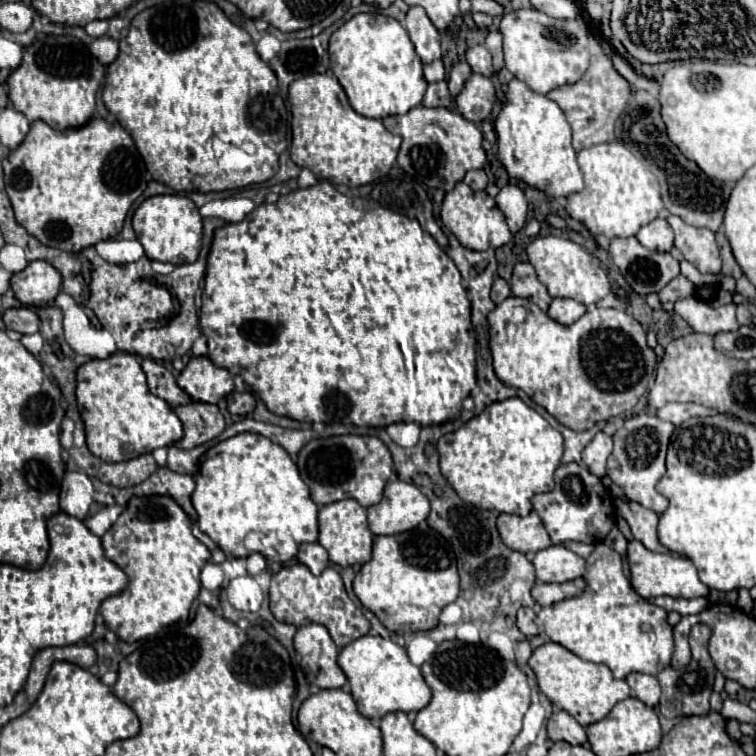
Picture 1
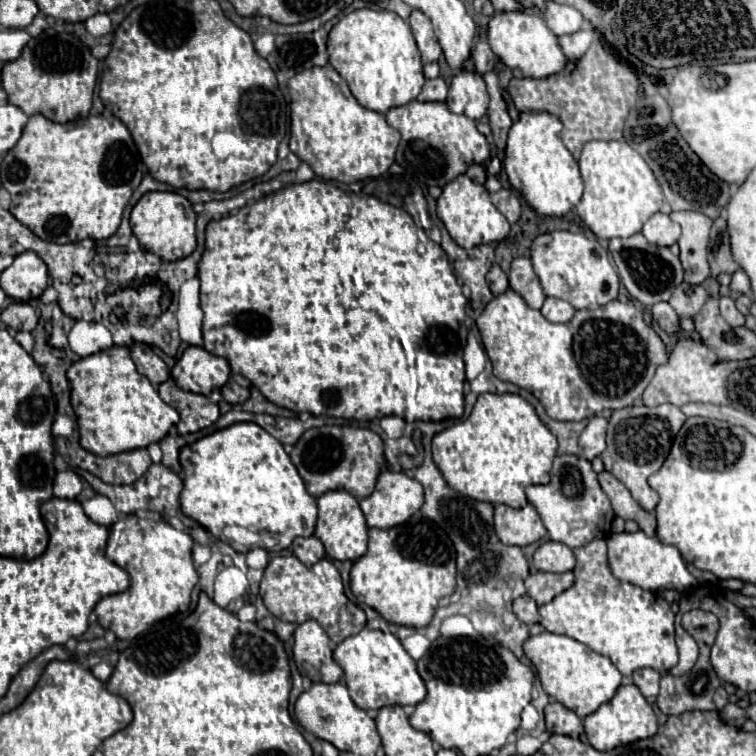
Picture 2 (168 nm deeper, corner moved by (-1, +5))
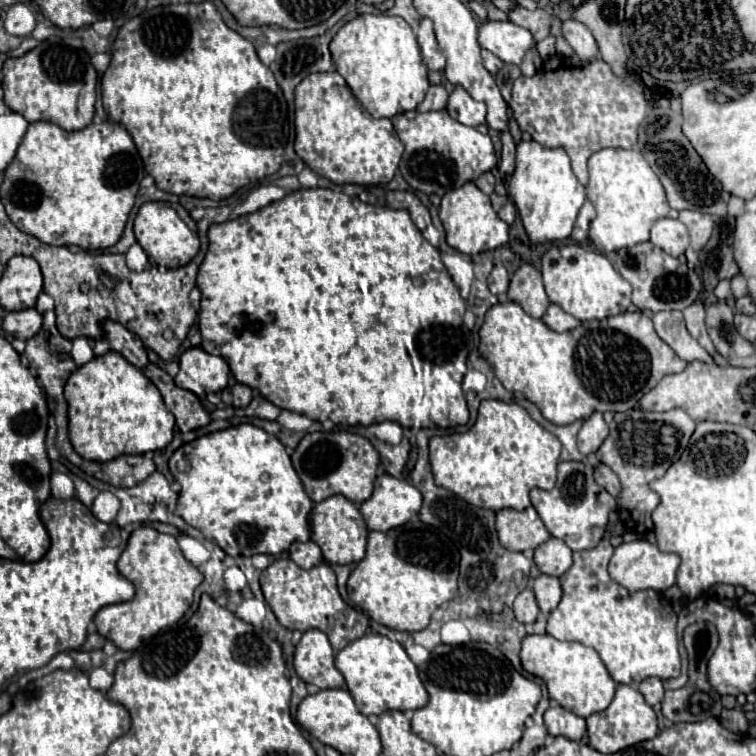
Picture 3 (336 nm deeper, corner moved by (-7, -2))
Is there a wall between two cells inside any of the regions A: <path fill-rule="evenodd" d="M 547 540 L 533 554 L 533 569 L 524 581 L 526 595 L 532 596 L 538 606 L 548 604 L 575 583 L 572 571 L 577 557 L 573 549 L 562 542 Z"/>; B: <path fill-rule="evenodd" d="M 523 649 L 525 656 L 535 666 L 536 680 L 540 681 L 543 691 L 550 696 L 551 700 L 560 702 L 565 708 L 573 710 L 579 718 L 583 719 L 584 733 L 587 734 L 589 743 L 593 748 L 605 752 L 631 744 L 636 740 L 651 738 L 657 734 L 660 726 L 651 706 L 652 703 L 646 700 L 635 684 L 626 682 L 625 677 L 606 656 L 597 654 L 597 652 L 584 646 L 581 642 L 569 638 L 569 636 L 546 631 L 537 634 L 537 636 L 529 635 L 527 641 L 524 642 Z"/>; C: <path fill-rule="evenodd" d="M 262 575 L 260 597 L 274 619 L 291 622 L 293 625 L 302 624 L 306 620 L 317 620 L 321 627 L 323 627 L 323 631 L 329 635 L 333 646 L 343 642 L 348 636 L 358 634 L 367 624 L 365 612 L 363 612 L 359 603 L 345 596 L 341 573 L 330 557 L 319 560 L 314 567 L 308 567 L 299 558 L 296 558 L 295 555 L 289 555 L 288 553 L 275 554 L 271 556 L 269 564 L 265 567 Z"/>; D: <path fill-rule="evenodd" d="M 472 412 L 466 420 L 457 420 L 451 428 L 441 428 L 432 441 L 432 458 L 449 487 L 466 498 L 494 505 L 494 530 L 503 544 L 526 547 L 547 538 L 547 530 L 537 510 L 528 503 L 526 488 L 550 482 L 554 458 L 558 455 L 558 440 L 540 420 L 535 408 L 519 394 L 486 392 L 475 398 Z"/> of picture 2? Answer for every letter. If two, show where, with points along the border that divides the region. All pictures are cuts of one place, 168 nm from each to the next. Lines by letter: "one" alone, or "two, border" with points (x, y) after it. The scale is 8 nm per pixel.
A: two, border (532, 569), (548, 572), (571, 571)
B: two, border (625, 683), (607, 701), (583, 719)
C: one
D: two, border (528, 503), (518, 508), (510, 507), (504, 503), (494, 505)

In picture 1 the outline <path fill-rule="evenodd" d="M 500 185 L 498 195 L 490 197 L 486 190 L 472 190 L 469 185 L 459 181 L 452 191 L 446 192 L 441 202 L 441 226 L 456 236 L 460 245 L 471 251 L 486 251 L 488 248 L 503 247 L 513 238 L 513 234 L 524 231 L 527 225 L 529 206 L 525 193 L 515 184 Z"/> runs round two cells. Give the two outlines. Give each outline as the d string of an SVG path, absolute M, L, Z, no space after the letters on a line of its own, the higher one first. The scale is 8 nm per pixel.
M459 181L452 191L445 194L446 197L441 202L440 225L452 232L462 247L483 252L488 248L496 250L512 240L513 234L508 228L504 214L498 209L496 200L490 197L486 190L472 190L469 185Z
M505 183L506 187L500 185L496 200L498 209L504 214L508 228L512 234L519 234L524 231L527 225L527 217L529 213L529 206L524 196L525 193L519 189L515 184Z

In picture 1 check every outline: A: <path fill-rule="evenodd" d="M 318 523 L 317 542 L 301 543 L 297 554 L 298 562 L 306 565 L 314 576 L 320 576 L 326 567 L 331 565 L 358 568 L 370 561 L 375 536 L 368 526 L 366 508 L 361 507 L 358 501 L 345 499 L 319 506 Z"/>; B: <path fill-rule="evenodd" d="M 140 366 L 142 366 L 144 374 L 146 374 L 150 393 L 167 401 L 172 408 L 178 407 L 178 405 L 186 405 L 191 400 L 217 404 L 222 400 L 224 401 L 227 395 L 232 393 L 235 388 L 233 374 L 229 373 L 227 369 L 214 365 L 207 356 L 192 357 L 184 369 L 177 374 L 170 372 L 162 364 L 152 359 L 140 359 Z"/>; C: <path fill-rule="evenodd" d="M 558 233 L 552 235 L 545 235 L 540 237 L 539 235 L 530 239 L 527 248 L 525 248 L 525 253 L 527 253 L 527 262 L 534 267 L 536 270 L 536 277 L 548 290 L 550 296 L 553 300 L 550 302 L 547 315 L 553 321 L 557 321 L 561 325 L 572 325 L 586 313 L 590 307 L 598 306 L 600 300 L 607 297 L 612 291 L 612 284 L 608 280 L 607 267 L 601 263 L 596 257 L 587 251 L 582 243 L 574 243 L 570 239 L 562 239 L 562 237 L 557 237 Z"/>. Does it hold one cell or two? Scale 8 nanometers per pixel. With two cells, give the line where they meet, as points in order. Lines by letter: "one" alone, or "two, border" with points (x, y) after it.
A: two, border (316, 542), (327, 552), (328, 560), (332, 564)
B: two, border (176, 374), (175, 382), (191, 399)
C: two, border (553, 298), (572, 298), (581, 302), (587, 309)

